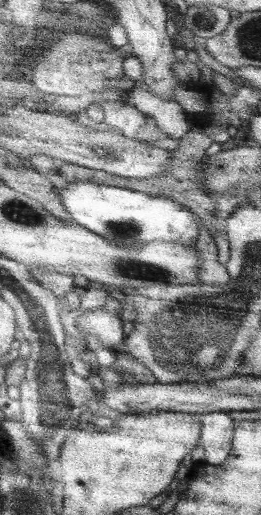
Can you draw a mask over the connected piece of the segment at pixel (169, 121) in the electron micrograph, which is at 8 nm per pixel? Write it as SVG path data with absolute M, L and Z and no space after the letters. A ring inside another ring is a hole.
M146 87L130 88L127 102L136 106L140 112L154 117L171 139L183 140L190 134L188 113L178 102L164 100L159 95L147 91Z

